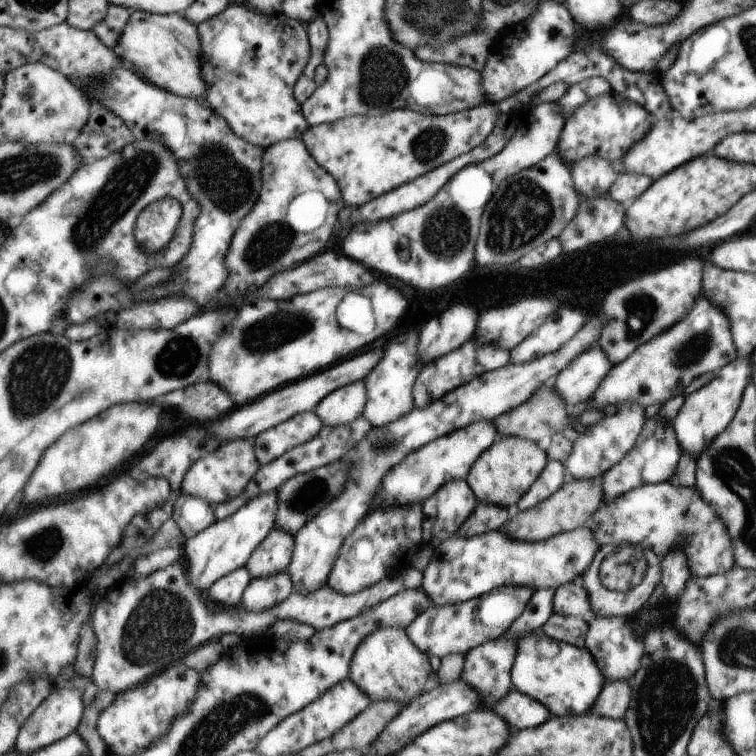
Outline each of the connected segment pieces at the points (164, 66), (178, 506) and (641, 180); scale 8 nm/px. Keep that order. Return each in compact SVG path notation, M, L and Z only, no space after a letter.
M144 10L132 11L120 40L120 48L119 55L124 58L127 67L156 87L182 97L203 98L206 93L197 27L180 13L158 15Z
M181 495L173 506L173 516L185 539L195 536L214 521L215 508L197 497Z
M617 172L616 179L610 186L607 196L622 204L622 207L626 209L650 188L652 182L652 178L647 175Z

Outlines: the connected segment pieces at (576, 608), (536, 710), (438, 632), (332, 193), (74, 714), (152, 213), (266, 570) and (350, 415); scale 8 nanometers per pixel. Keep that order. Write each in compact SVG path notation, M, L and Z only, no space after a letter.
M578 581L554 589L552 612L587 620L591 617L589 597Z
M513 688L501 701L496 702L493 712L513 729L536 727L551 718L551 710L546 706Z
M500 586L481 597L450 605L433 605L419 613L404 630L420 651L431 656L447 657L452 654L464 655L484 642L501 637L513 624L530 600L535 589Z
M301 137L266 146L261 162L261 192L255 210L242 218L227 248L227 280L222 284L222 300L216 306L239 307L246 295L277 273L319 254L331 238L333 228L337 228L338 212L345 206L338 183L309 153Z
M55 688L53 694L47 700L43 701L43 704L35 710L23 725L15 750L19 751L22 755L30 755L75 733L77 726L83 720L85 705L84 696L80 690L57 690Z
M163 197L152 202L143 210L143 218L139 218L134 233L143 250L151 242L151 252L163 248L163 244L171 238L175 224L179 220L179 203L172 198Z
M273 528L243 567L251 579L275 577L286 572L293 550L293 535Z
M358 380L326 394L326 396L318 402L318 406L313 412L321 419L324 427L343 426L344 424L349 424L351 421L354 421L362 414L367 400L366 386L362 380Z

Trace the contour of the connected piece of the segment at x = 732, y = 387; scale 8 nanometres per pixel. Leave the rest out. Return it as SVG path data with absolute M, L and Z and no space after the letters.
M736 356L733 361L718 370L713 380L683 396L683 403L671 421L675 438L683 453L687 453L696 460L697 456L711 446L712 441L728 428L741 404L743 389L752 381L750 358Z

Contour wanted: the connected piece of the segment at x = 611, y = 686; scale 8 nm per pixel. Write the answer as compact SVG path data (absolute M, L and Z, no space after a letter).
M606 681L597 700L589 708L589 713L600 717L624 719L629 706L630 685L625 681Z

